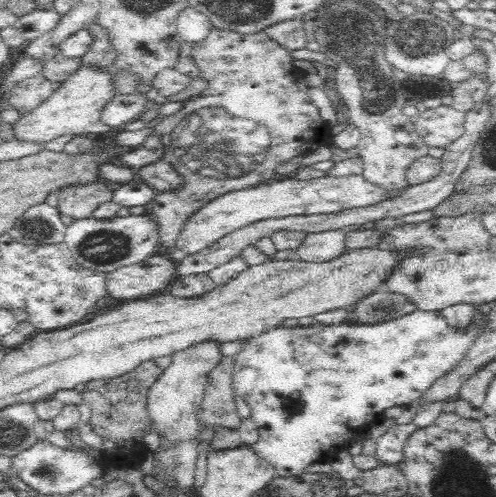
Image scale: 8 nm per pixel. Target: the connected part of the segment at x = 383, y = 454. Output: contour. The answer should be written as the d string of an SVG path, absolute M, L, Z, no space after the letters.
M411 421L407 424L396 424L388 428L376 440L376 457L382 464L396 465L403 457L405 442L417 426Z

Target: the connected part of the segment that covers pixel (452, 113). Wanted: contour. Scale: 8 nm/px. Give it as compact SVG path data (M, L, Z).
M449 103L426 109L413 120L416 132L429 148L443 148L456 142L465 130L465 112L458 112Z

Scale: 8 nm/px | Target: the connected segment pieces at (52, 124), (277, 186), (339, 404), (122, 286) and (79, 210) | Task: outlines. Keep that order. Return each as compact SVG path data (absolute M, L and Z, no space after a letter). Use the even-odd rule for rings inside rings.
M81 65L74 74L70 74L64 82L60 83L60 88L52 93L46 102L21 115L15 123L11 124L13 139L18 142L45 144L64 134L96 137L112 130L101 122L101 112L104 105L115 95L111 85L113 76L114 72L86 68Z
M360 175L339 178L324 176L310 181L298 180L295 176L277 178L258 187L224 194L206 204L189 219L175 247L188 255L196 254L209 248L223 236L262 220L287 218L288 216L334 214L342 210L379 204L385 196L386 192L364 181Z
M418 309L407 314L407 316L374 325L358 324L358 326L348 326L348 324L340 324L340 326L324 326L324 324L318 323L318 326L316 326L315 322L308 327L287 328L281 325L260 334L260 336L248 338L241 342L240 350L232 356L234 365L232 386L236 398L248 404L251 408L251 418L258 425L260 440L250 447L258 455L258 458L265 460L274 467L278 477L298 476L304 473L308 464L326 462L322 454L344 446L352 437L350 428L353 431L360 430L360 428L368 426L370 422L374 422L387 408L392 408L392 406L406 407L412 401L418 399L419 396L422 396L431 384L436 382L437 378L449 371L464 356L467 348L476 338L476 334L478 334L478 331L473 326L470 326L464 333L452 331L444 317L442 317L441 311L428 312Z
M155 254L141 262L106 273L102 282L107 297L133 301L146 294L164 293L174 279L175 262Z
M104 180L87 186L66 188L59 193L58 211L74 221L91 218L102 204L112 200L112 194Z

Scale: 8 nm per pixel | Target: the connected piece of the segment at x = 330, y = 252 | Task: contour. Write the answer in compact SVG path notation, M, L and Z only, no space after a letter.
M339 229L307 235L304 245L297 251L300 261L325 264L340 259L350 252L345 246L345 233Z

